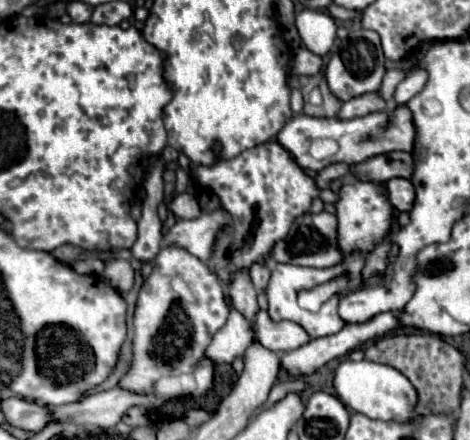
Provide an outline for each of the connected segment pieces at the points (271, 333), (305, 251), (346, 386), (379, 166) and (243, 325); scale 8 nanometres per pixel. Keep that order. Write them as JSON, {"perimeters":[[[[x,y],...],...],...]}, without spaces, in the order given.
{"perimeters":[[[[260,310],[260,314],[256,316],[256,338],[262,342],[262,346],[274,352],[296,350],[310,342],[310,336],[302,326],[286,320],[274,322],[264,310]]],[[[306,212],[300,218],[296,218],[288,236],[280,240],[272,252],[274,262],[290,262],[310,268],[332,268],[340,262],[340,258],[342,256],[336,248],[336,216],[328,212],[320,212],[320,214]]],[[[344,360],[336,368],[334,388],[348,408],[378,420],[410,422],[414,418],[414,404],[418,404],[418,392],[414,392],[414,386],[410,384],[410,380],[406,380],[406,376],[402,376],[402,372],[370,360]]],[[[388,152],[374,156],[354,168],[362,180],[388,182],[390,178],[410,178],[414,172],[414,158],[410,152]]],[[[232,310],[226,326],[212,338],[206,356],[210,356],[216,364],[232,362],[236,356],[242,358],[244,350],[254,338],[252,328],[254,324],[250,324],[238,310]]]]}

